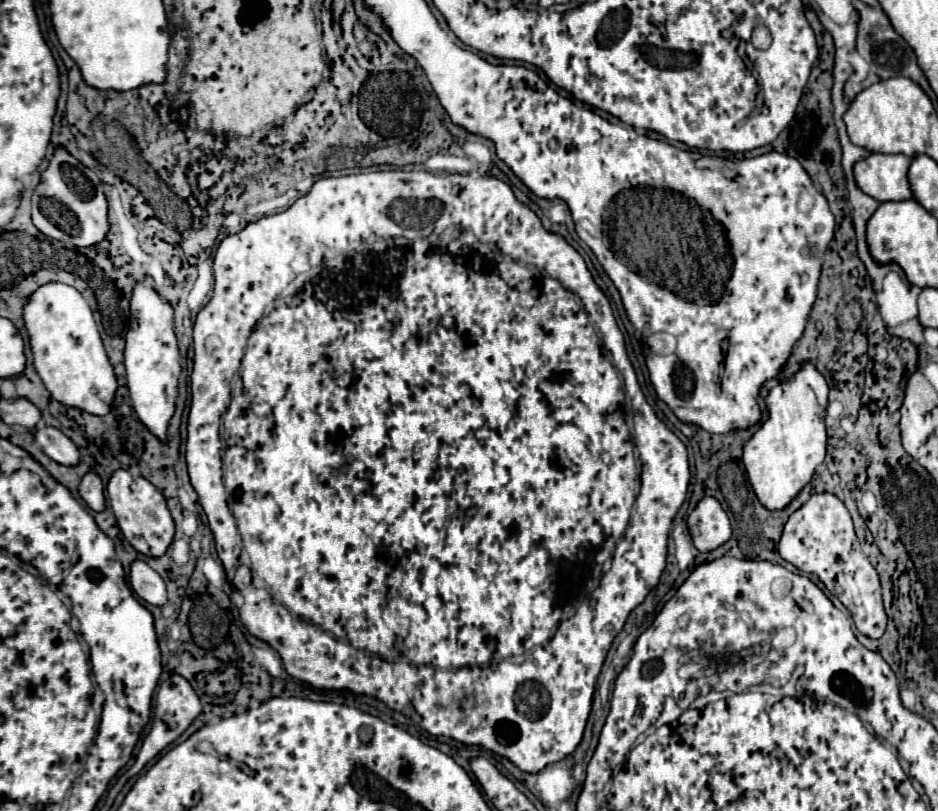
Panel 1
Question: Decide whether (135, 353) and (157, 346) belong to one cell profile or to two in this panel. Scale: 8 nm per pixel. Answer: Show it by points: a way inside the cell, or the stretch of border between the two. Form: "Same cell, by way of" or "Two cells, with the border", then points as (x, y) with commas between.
Same cell, by way of (146, 346)

